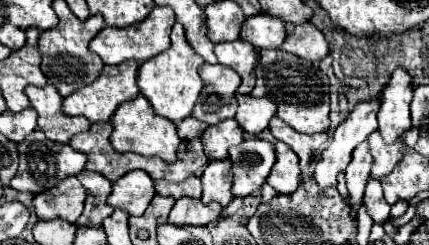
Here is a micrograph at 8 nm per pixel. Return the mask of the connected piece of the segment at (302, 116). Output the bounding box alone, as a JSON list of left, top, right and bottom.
[252,49,330,135]

